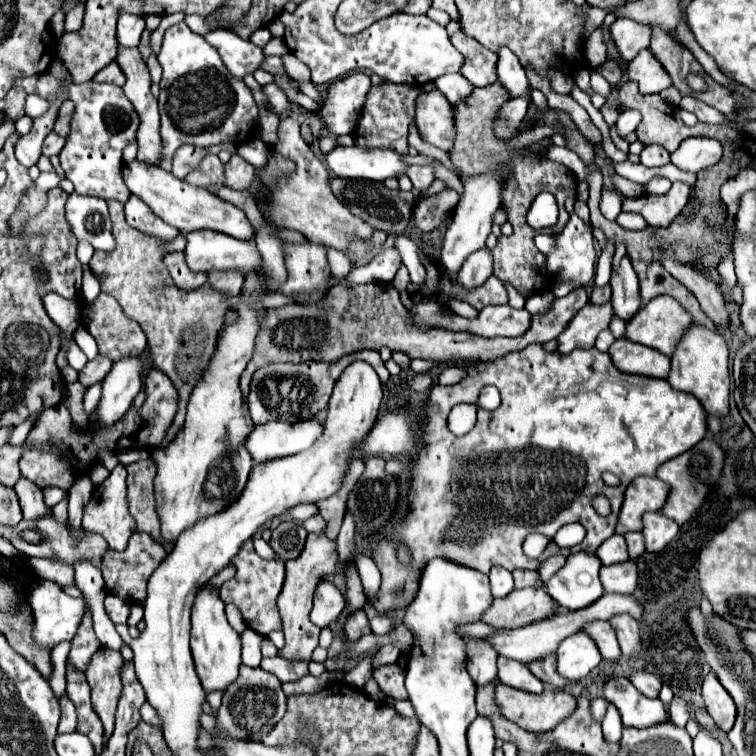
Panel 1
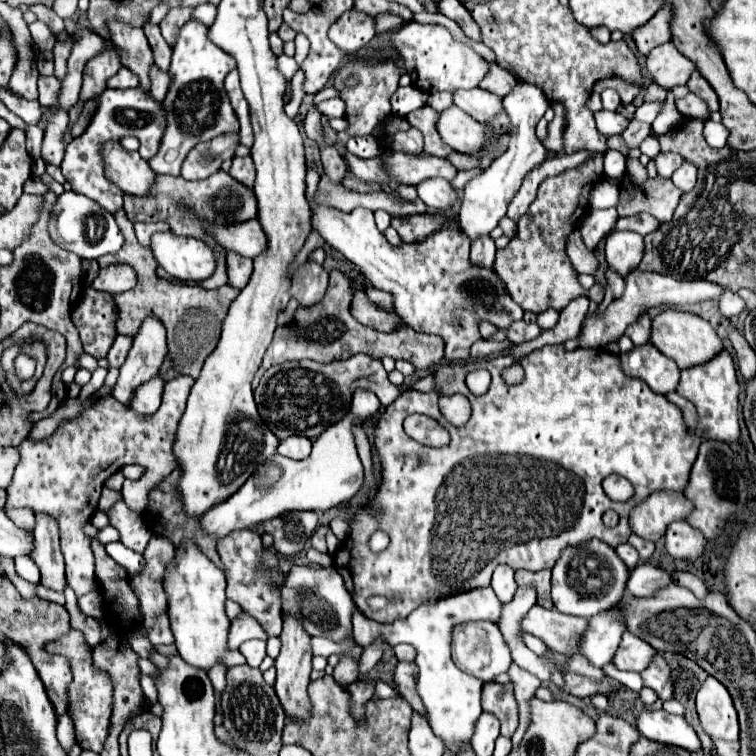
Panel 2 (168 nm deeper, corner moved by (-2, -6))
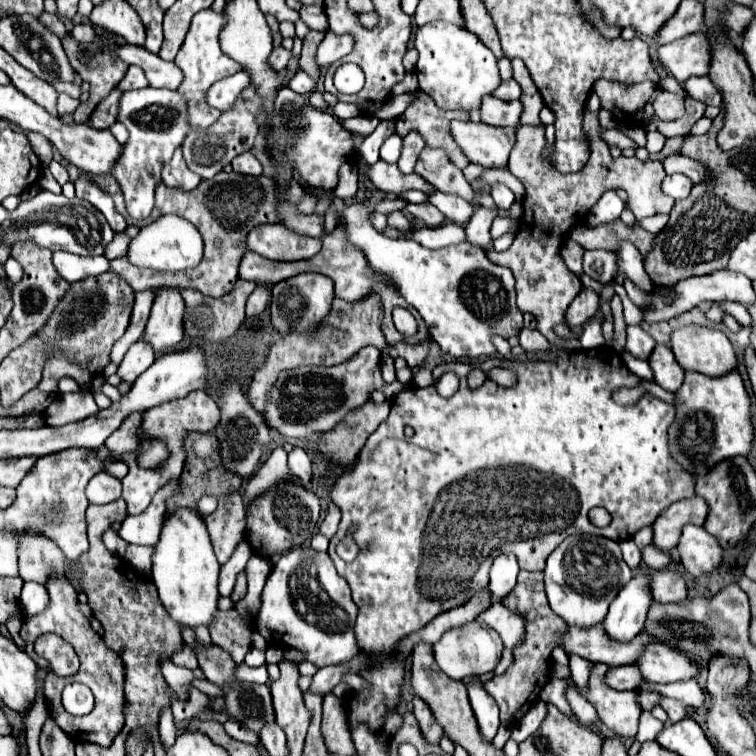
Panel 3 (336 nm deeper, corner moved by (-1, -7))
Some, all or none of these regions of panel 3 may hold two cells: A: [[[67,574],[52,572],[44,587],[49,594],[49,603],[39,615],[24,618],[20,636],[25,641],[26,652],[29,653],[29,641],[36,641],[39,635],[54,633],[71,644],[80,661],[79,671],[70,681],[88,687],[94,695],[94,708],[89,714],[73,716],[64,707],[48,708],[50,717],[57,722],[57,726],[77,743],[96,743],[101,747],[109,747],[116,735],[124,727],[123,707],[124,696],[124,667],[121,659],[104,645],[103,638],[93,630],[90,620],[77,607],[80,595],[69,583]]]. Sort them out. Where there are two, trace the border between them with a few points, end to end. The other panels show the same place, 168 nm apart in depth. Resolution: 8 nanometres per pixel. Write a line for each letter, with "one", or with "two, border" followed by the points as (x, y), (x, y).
A: one

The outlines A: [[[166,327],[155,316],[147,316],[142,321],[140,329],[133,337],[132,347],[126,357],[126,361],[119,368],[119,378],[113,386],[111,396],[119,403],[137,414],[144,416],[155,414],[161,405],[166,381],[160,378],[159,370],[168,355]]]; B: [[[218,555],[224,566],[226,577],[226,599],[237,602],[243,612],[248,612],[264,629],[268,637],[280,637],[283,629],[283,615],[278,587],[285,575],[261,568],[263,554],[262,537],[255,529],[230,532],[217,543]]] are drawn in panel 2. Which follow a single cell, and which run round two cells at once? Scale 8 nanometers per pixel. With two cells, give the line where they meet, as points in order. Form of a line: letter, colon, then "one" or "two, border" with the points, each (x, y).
A: two, border (157, 375), (153, 375), (138, 385), (133, 390), (133, 394), (127, 404)
B: one

